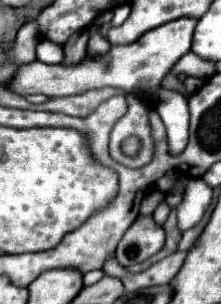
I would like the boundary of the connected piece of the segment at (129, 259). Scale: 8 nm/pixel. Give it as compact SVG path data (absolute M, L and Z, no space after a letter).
M139 215L117 245L115 257L123 267L141 263L155 255L165 245L165 229L153 219L153 215Z

